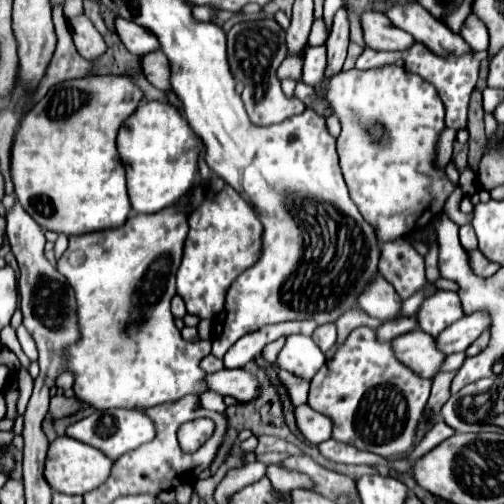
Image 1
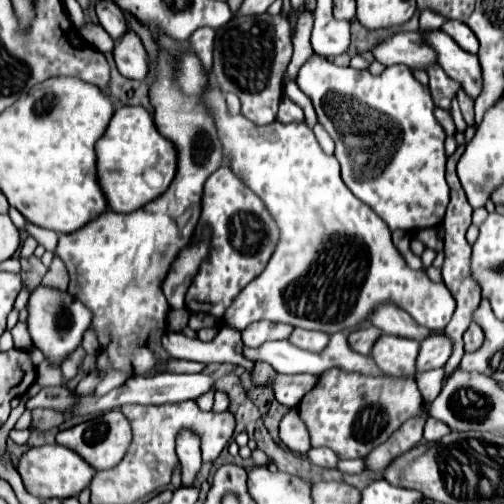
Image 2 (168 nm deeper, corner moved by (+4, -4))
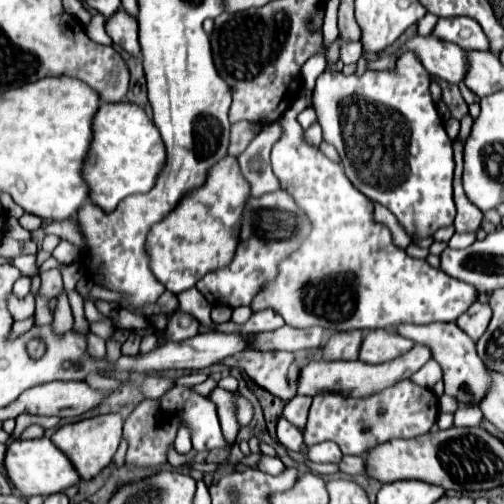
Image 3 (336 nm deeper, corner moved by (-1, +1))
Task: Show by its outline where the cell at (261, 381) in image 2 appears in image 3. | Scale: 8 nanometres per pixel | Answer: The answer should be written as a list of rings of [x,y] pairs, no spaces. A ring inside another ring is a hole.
[[[290,351],[238,353],[238,357],[226,357],[226,361],[220,365],[246,371],[256,385],[280,397],[282,401],[290,401],[296,395],[300,367]]]

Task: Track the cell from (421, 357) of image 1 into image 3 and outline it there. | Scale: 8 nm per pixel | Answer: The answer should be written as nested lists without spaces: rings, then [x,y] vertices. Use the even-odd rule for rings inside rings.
[[[378,329],[378,331],[370,331],[362,339],[358,359],[364,363],[376,365],[376,363],[384,363],[394,357],[400,357],[402,353],[408,353],[412,347],[414,347],[414,341],[410,341],[398,333]]]

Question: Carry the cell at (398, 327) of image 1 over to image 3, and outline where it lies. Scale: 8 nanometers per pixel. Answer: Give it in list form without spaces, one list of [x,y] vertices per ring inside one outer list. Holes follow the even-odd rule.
[[[362,331],[334,333],[328,339],[328,343],[322,347],[322,359],[326,359],[326,361],[358,359],[360,345],[362,345]]]

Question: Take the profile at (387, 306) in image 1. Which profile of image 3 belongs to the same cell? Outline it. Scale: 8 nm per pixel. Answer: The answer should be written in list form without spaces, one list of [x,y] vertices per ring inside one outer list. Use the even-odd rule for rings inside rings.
[[[404,323],[398,325],[398,333],[402,337],[412,339],[414,343],[422,343],[432,351],[434,361],[444,371],[444,393],[456,397],[460,403],[480,403],[490,387],[490,375],[482,365],[480,357],[476,355],[476,343],[456,325],[456,323],[430,323],[430,325],[414,325]]]

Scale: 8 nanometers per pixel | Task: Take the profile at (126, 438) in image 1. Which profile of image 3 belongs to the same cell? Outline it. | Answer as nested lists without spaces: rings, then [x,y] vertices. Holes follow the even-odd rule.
[[[98,415],[92,419],[82,419],[60,427],[50,437],[50,441],[58,449],[62,449],[62,453],[66,453],[70,461],[74,461],[74,469],[78,469],[78,475],[82,477],[82,481],[90,481],[112,461],[122,439],[122,425],[124,425],[124,419],[120,415]]]

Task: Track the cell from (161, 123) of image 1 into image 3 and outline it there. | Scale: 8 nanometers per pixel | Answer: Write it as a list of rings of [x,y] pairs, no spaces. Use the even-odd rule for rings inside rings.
[[[100,103],[94,115],[94,141],[90,141],[90,157],[82,165],[82,177],[90,185],[90,201],[104,211],[114,211],[116,205],[136,193],[148,193],[166,159],[166,149],[158,129],[148,119],[142,107],[134,103]]]

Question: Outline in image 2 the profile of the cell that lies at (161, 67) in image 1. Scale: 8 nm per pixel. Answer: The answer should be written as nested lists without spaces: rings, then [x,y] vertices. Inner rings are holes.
[[[129,30],[121,40],[115,42],[115,64],[117,70],[131,80],[145,80],[149,72],[149,58],[147,52],[139,40],[139,36]]]

